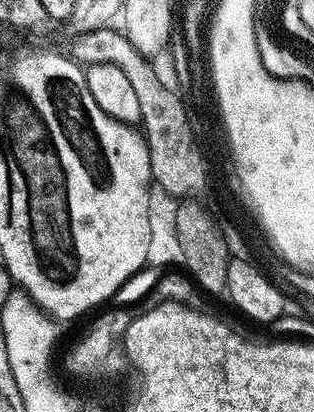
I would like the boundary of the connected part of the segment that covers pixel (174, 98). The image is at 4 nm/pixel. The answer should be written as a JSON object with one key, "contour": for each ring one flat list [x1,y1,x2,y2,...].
{"contour":[[105,26,87,33,86,39,96,44,95,59,118,66,122,74,134,85,138,94,138,106,142,109,140,124,142,135,150,150,150,166,155,187,161,188,175,198,188,198,209,183,209,173,199,168,199,151,189,143,190,122,185,101,180,101,179,91,166,89,157,79,157,65,130,45,123,32]]}

